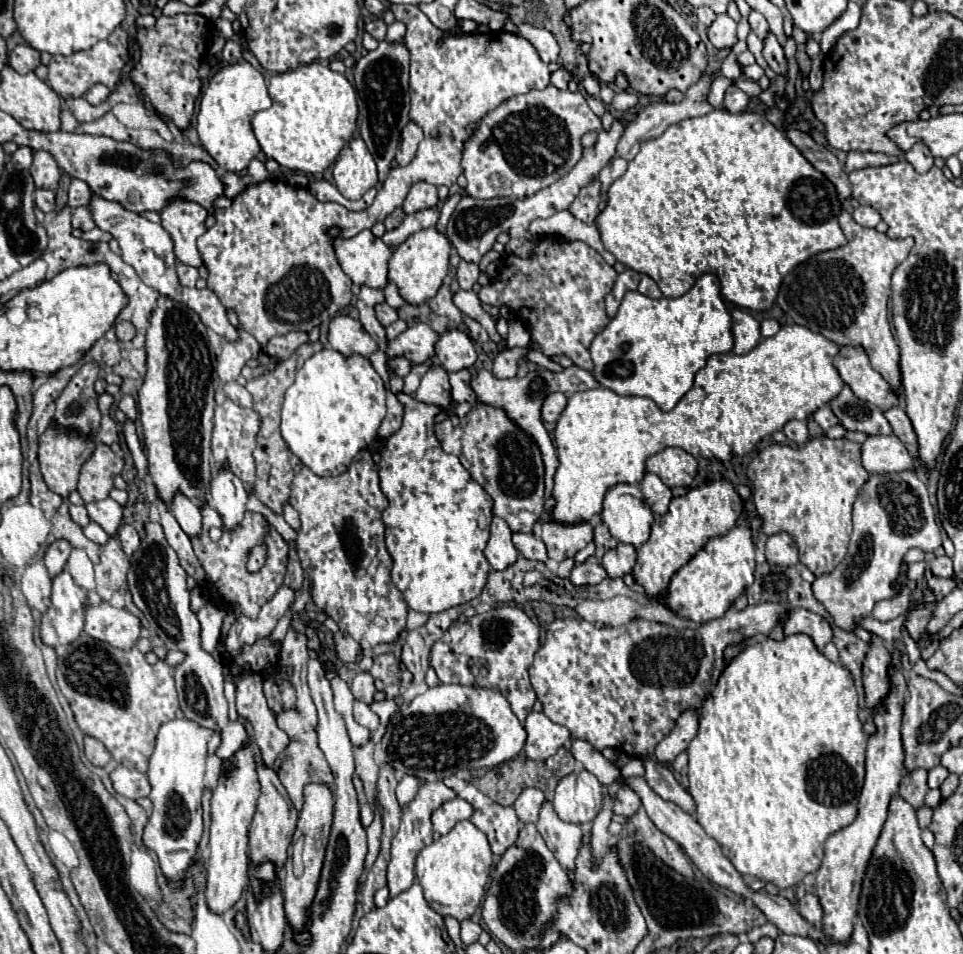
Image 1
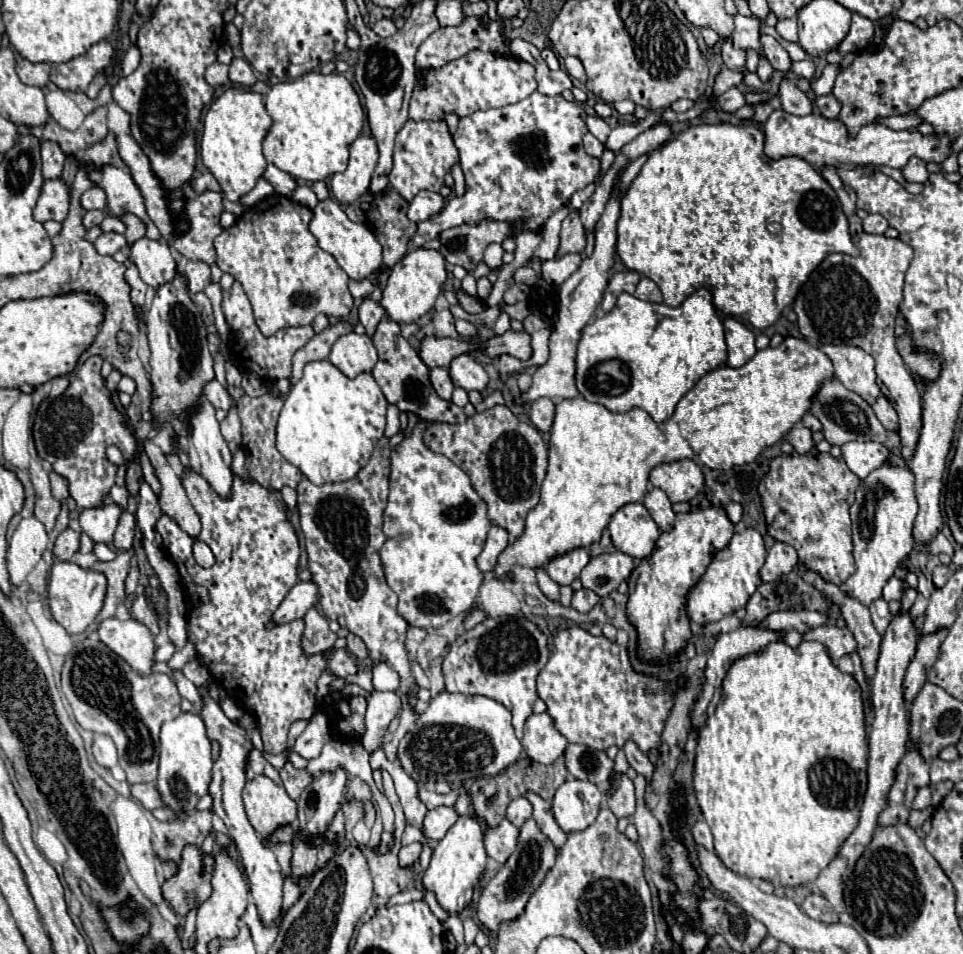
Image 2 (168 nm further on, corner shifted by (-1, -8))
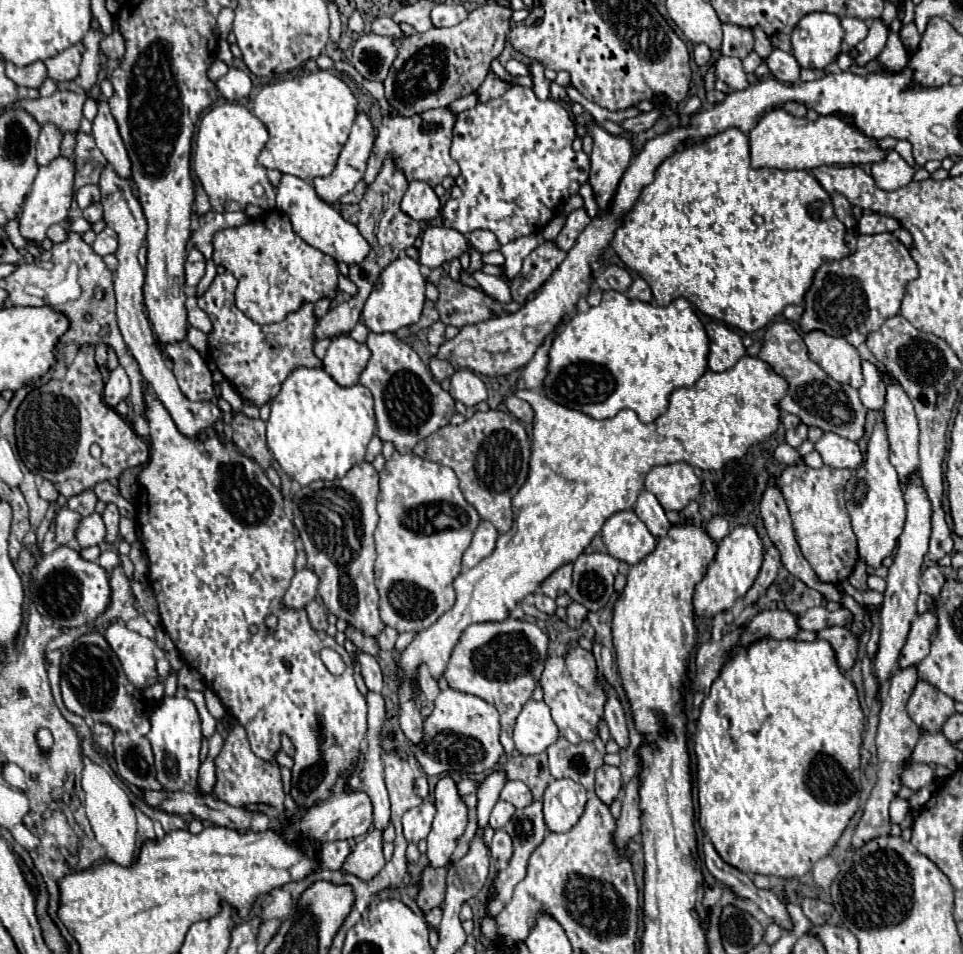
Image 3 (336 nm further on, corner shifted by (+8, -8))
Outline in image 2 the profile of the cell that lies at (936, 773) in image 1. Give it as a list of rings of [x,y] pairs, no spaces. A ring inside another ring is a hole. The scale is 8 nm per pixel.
[[[927,785],[923,789],[919,789],[915,801],[913,801],[913,809],[925,809],[931,805],[931,795],[933,795],[933,785]]]

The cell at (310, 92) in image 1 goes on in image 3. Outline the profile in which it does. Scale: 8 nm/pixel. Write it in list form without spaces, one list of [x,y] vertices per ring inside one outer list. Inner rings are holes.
[[[314,71],[262,87],[254,99],[252,113],[266,125],[270,139],[258,161],[266,169],[296,175],[304,181],[328,177],[350,135],[357,116],[357,100],[350,87],[330,71]]]

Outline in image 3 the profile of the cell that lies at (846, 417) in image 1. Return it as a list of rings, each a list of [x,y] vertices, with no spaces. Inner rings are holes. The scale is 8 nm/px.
[[[776,321],[774,325],[768,325],[762,337],[762,349],[758,357],[766,361],[774,369],[774,373],[788,381],[788,391],[778,403],[782,413],[792,413],[810,427],[820,427],[822,431],[836,433],[854,443],[860,441],[860,437],[864,435],[866,407],[862,405],[858,391],[850,385],[834,381],[826,371],[822,371],[822,367],[818,367],[808,357],[808,349],[802,341],[802,335],[788,321]]]

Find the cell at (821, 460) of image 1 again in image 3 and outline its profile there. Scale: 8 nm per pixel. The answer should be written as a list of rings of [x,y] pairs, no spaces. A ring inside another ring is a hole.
[[[804,463],[786,467],[778,475],[778,487],[786,497],[800,551],[818,579],[832,585],[840,585],[842,581],[846,581],[858,561],[858,547],[854,531],[850,527],[850,515],[846,513],[844,505],[844,487],[848,479],[848,469],[832,469],[826,465],[820,469],[812,469]]]

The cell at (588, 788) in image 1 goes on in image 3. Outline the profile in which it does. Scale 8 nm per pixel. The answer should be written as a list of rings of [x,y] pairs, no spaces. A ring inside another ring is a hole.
[[[556,779],[544,791],[544,821],[550,831],[566,833],[578,823],[584,805],[586,789],[572,779]]]

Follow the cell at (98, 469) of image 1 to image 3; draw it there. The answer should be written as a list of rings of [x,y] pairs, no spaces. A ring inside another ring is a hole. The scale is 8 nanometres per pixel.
[[[82,345],[68,365],[66,377],[32,389],[16,411],[16,449],[22,463],[54,483],[56,491],[68,499],[100,481],[116,483],[124,469],[144,465],[150,457],[150,445],[102,401],[102,389],[104,381],[94,361],[94,347]],[[92,443],[100,443],[100,459],[90,457]]]

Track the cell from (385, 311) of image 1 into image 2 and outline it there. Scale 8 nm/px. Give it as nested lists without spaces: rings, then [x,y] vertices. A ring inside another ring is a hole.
[[[383,319],[377,325],[377,331],[373,335],[373,343],[379,351],[379,361],[373,367],[371,375],[381,387],[385,399],[393,405],[397,405],[401,411],[407,413],[417,413],[419,419],[425,421],[445,421],[445,423],[465,423],[465,411],[451,401],[443,401],[437,397],[429,383],[429,369],[427,365],[419,359],[417,351],[407,343],[407,339],[399,331],[399,323],[391,319]]]

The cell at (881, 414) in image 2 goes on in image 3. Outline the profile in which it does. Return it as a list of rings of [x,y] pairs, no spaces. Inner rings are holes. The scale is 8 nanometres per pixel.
[[[862,361],[862,375],[864,375],[864,383],[858,391],[864,407],[882,409],[886,397],[886,385],[878,373],[878,367],[872,365],[870,361]]]

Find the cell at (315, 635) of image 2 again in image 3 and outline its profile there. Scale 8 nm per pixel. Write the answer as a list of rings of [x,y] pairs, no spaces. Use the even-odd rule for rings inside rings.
[[[310,601],[306,605],[306,611],[308,611],[308,617],[310,617],[312,627],[316,631],[326,631],[326,627],[328,627],[328,621],[326,621],[328,611],[326,611],[326,607],[320,601]]]

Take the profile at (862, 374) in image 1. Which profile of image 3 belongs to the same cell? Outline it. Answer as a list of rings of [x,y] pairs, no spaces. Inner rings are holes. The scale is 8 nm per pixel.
[[[810,331],[804,335],[810,359],[818,363],[838,383],[848,383],[858,389],[864,383],[860,355],[846,339],[826,335],[824,331]]]

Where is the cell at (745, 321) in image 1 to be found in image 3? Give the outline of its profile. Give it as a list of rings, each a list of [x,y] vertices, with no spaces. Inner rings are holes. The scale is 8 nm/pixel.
[[[712,321],[706,325],[706,333],[710,339],[710,351],[708,351],[708,369],[710,371],[726,371],[734,367],[734,363],[744,357],[746,349],[742,345],[742,339],[738,333],[730,331],[724,323]]]

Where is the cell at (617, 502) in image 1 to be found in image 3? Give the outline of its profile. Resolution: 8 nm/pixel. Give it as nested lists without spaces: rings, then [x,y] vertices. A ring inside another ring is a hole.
[[[620,511],[620,513],[614,513],[602,527],[602,541],[608,549],[608,553],[618,559],[618,561],[624,561],[628,565],[634,565],[634,563],[640,563],[646,555],[650,555],[650,551],[654,551],[656,547],[656,537],[650,535],[648,527],[636,517],[634,511]]]

